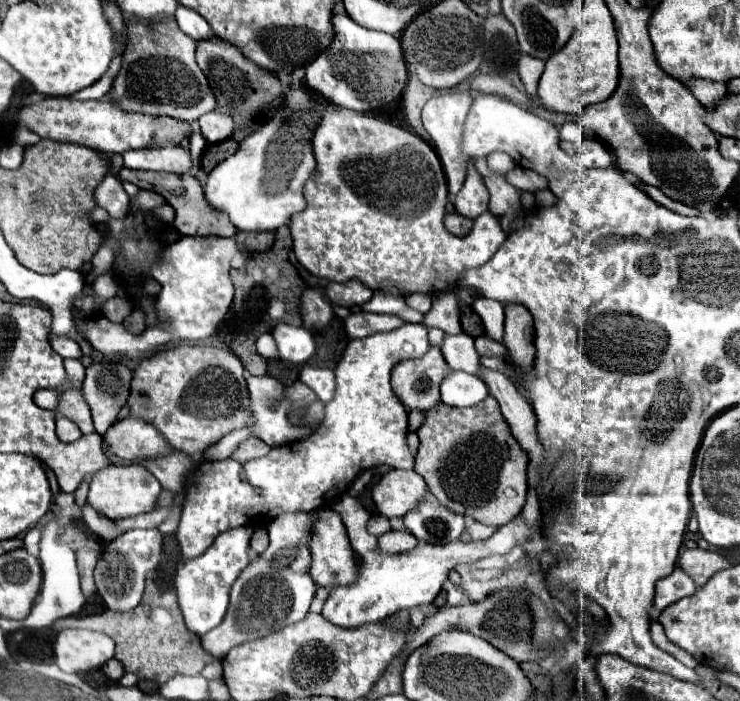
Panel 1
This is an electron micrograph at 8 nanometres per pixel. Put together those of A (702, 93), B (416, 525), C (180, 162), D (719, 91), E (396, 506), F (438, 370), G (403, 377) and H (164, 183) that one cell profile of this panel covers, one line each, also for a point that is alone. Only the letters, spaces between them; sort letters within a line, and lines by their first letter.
A D
B
C
E
F G
H

